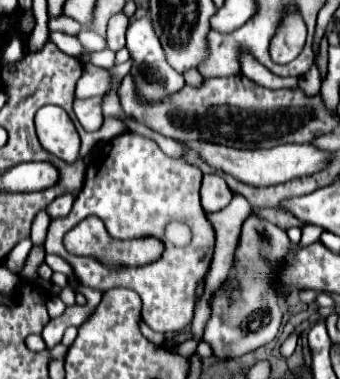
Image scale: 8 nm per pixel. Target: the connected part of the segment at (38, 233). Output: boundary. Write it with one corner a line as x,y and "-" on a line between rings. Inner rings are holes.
42,209
42,211
34,217
34,221
32,221
32,233
30,233
30,239
32,239
34,245
40,245
40,243
44,241
48,225
50,225
50,215
48,215
46,209

